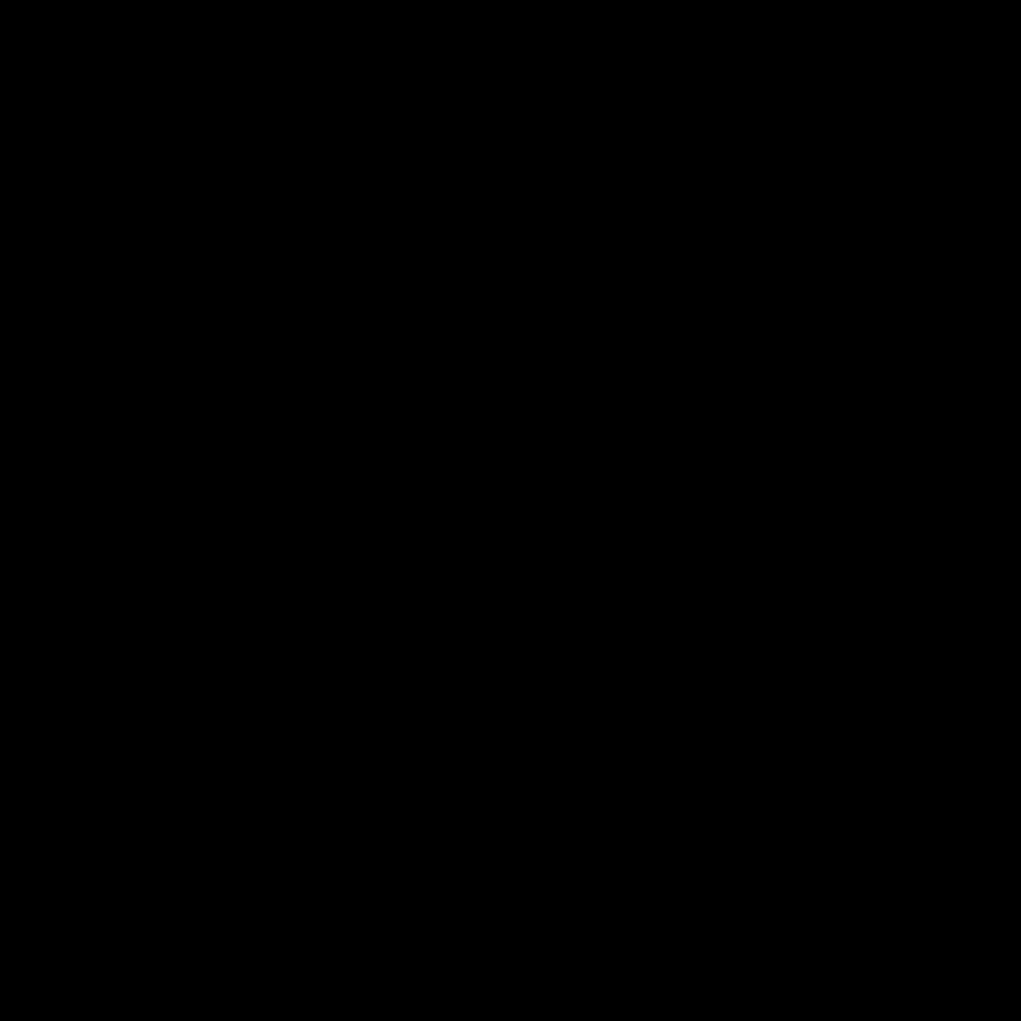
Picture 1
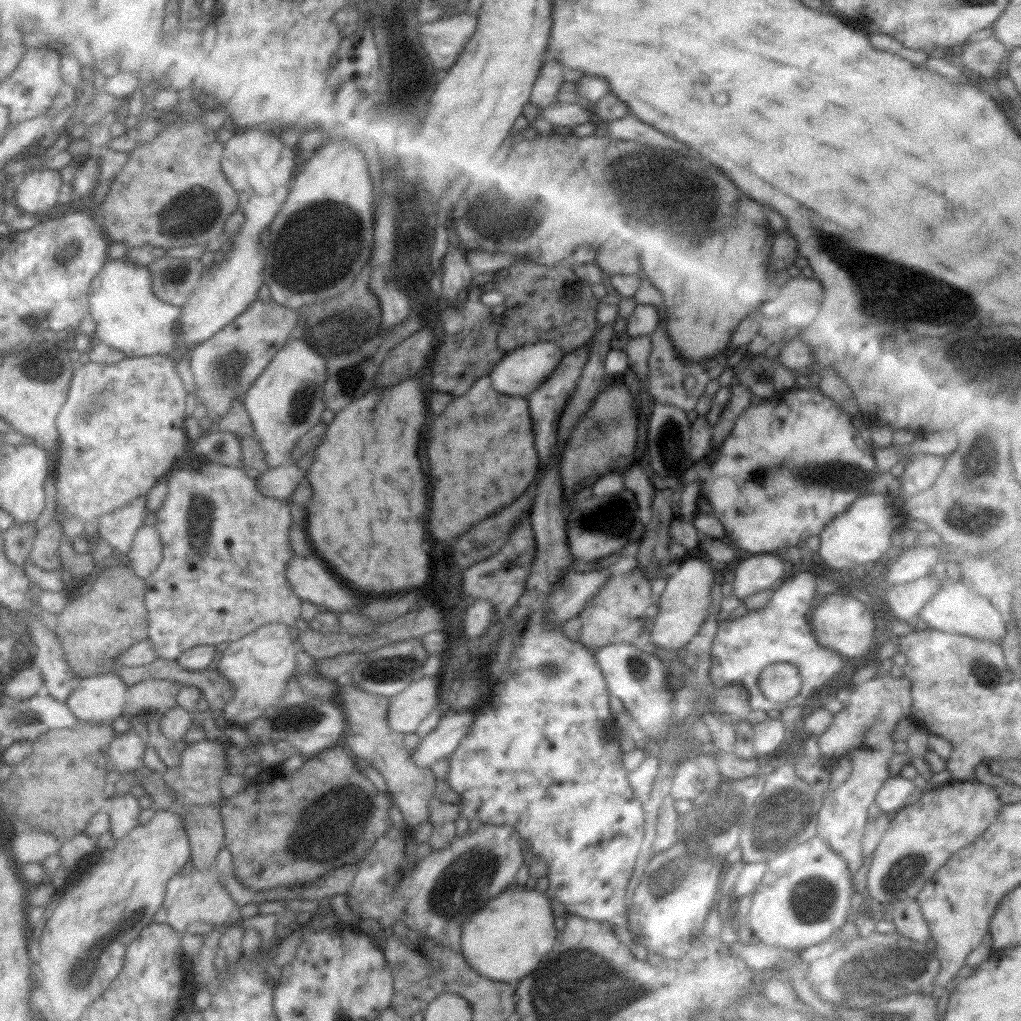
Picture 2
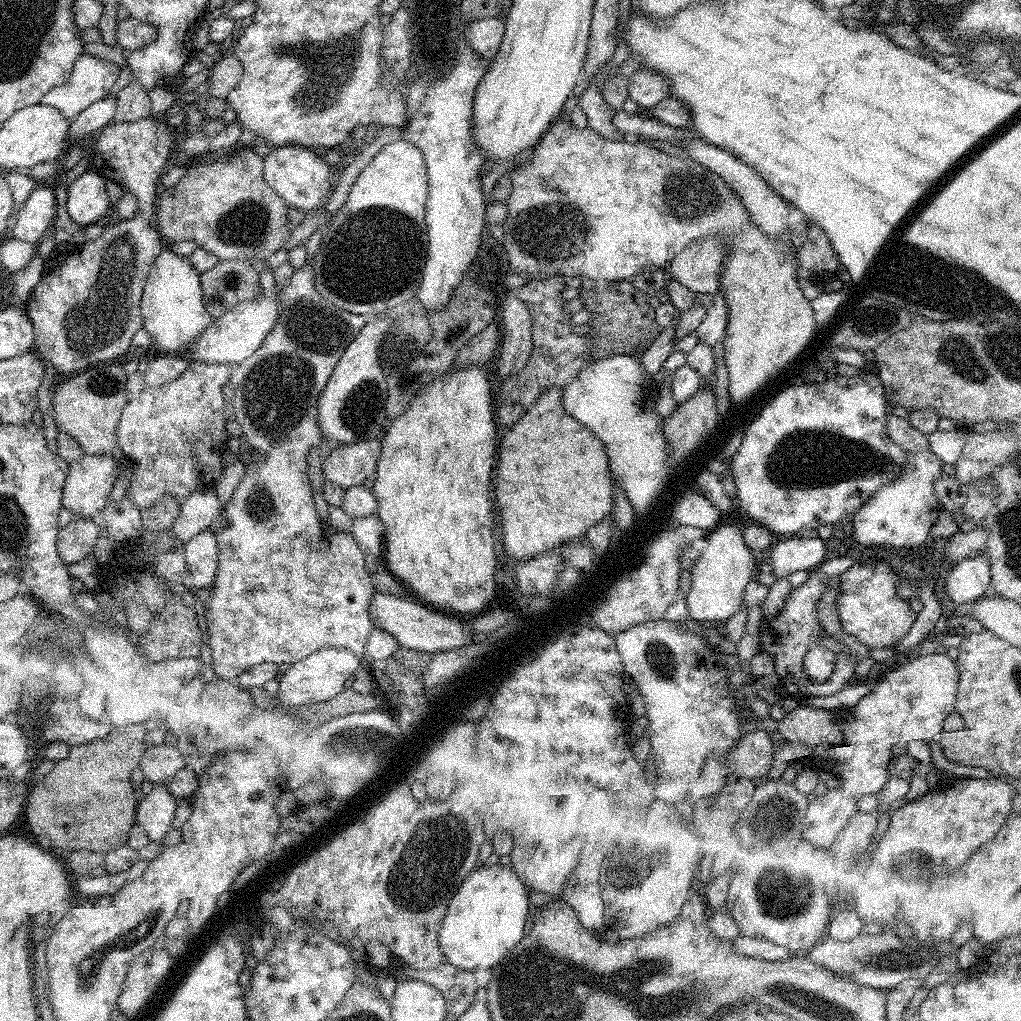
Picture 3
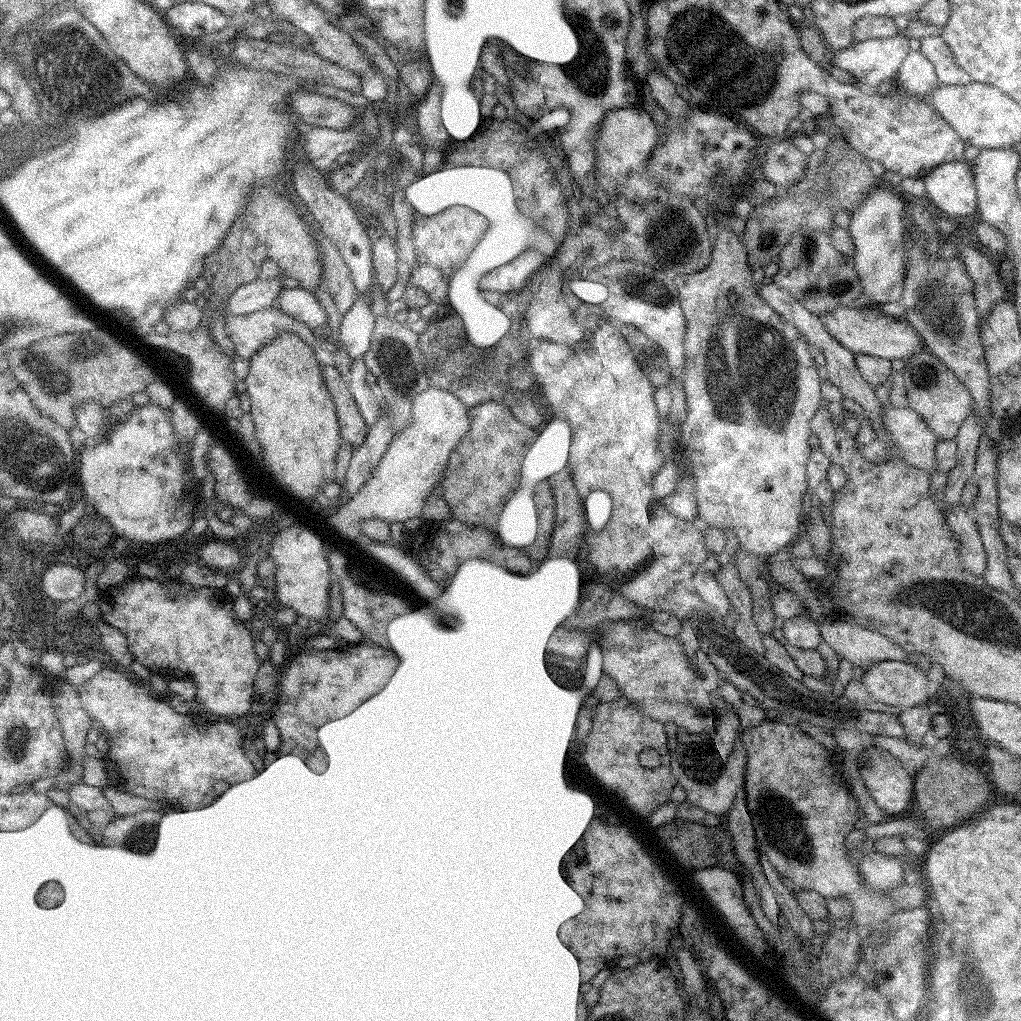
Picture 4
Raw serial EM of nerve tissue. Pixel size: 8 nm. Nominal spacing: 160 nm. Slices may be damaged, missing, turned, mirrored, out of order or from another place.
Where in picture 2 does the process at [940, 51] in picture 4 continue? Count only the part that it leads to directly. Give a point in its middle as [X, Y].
[29, 92]

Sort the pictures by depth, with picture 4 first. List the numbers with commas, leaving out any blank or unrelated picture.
4, 3, 2

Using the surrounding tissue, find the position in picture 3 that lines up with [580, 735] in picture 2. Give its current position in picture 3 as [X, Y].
[596, 713]

